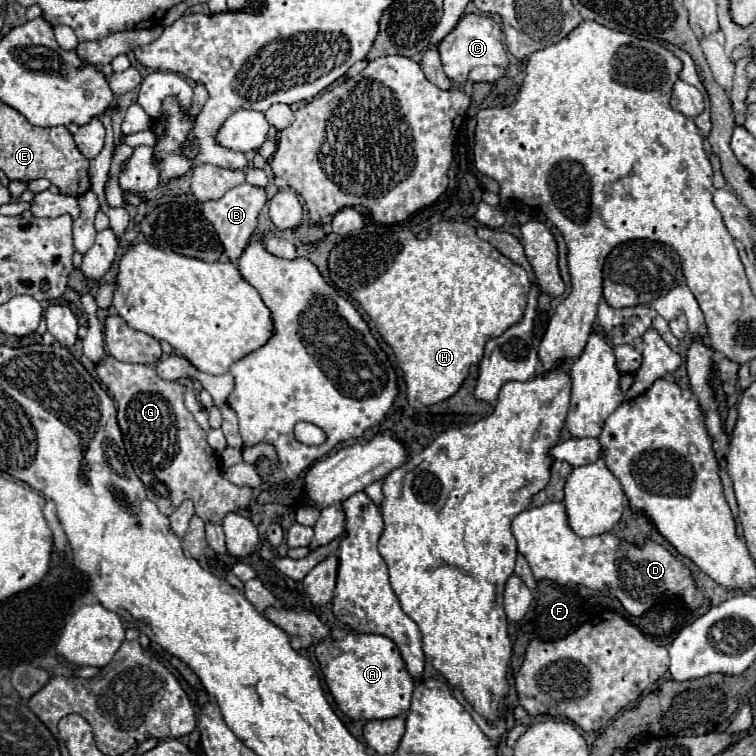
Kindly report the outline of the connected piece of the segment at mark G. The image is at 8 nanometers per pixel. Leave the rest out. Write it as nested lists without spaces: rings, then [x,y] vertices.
[[[108,356],[102,364],[98,364],[96,370],[98,370],[98,376],[102,378],[102,382],[112,392],[114,400],[118,402],[118,424],[124,434],[126,454],[128,454],[138,478],[146,486],[148,500],[154,502],[162,514],[170,516],[184,500],[192,500],[196,514],[200,518],[220,524],[228,512],[248,508],[252,490],[240,488],[222,478],[218,456],[210,448],[210,444],[206,440],[206,432],[200,428],[200,424],[194,420],[194,416],[184,406],[184,386],[182,384],[158,378],[156,370],[152,366],[120,362],[120,360],[114,360],[112,356]]]

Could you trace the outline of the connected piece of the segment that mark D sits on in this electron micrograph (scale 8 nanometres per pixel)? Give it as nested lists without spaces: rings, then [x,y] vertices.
[[[546,502],[542,506],[520,512],[512,520],[512,534],[516,538],[518,552],[528,560],[536,580],[546,578],[564,586],[578,584],[592,590],[608,590],[632,616],[646,612],[662,594],[680,594],[686,606],[694,604],[696,584],[690,578],[690,572],[664,546],[658,546],[654,542],[648,542],[644,548],[632,546],[630,562],[630,544],[608,532],[592,538],[576,536],[568,526],[562,502]]]

